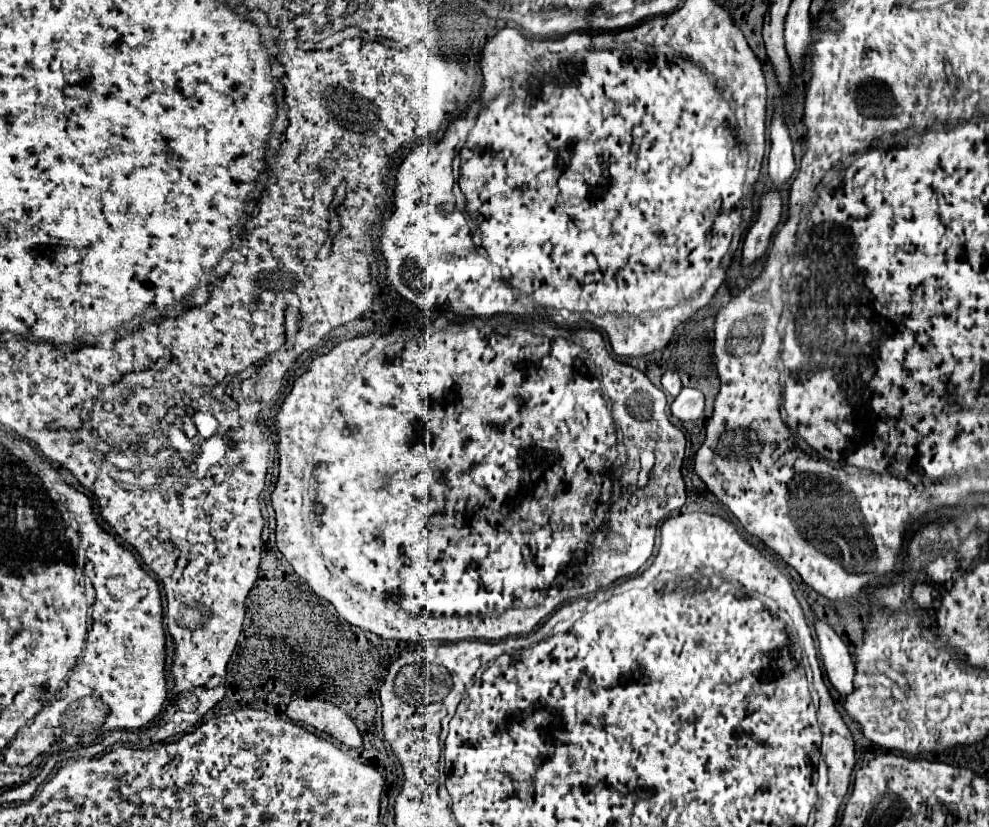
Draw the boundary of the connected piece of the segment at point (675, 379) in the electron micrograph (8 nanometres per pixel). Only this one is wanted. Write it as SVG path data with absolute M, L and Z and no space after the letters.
M665 372L663 374L663 378L661 378L661 384L663 384L663 390L667 392L667 394L671 394L673 398L681 392L681 378L679 378L679 374L677 372Z

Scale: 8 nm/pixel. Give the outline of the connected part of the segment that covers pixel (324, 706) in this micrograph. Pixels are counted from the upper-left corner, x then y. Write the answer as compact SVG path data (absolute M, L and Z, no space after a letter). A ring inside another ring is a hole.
M295 698L285 714L299 724L313 726L319 732L329 734L331 738L339 740L349 748L363 746L363 738L353 724L353 720L335 704L317 698Z

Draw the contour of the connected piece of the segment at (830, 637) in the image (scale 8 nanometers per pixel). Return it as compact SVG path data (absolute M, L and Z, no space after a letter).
M815 618L815 632L819 638L819 650L823 656L825 672L831 684L841 696L847 696L853 690L853 660L847 644L835 634L835 630L821 618Z

